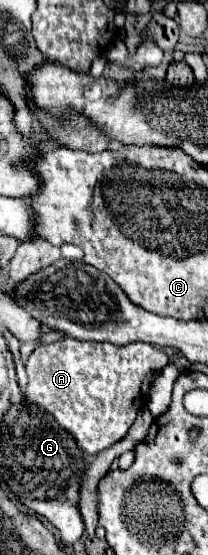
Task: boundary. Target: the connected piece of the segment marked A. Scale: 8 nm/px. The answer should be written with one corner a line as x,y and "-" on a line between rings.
63,338
59,342
47,344
47,346
37,346
31,356
25,362
27,370
27,388
25,396
29,398
31,404
37,404
51,412
59,426
67,428
77,440
77,444
91,456
99,454
101,450
113,446
121,438
125,438
127,430
135,422
137,412
145,406
147,402
147,392
151,388
151,380
155,372
165,368
169,364
169,356
161,350
157,350
151,344
135,342
135,344
125,344
125,346
115,346
107,342
81,342
75,338

